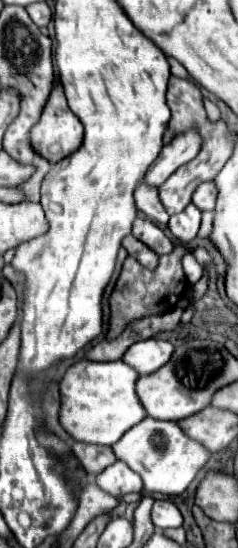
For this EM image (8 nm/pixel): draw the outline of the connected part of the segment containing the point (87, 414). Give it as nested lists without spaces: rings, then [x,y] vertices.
[[[82,359],[74,363],[62,383],[60,383],[60,423],[72,435],[74,441],[96,443],[96,445],[114,445],[130,427],[148,417],[138,395],[136,395],[136,379],[138,371],[128,367],[128,363],[108,361],[96,363]]]

